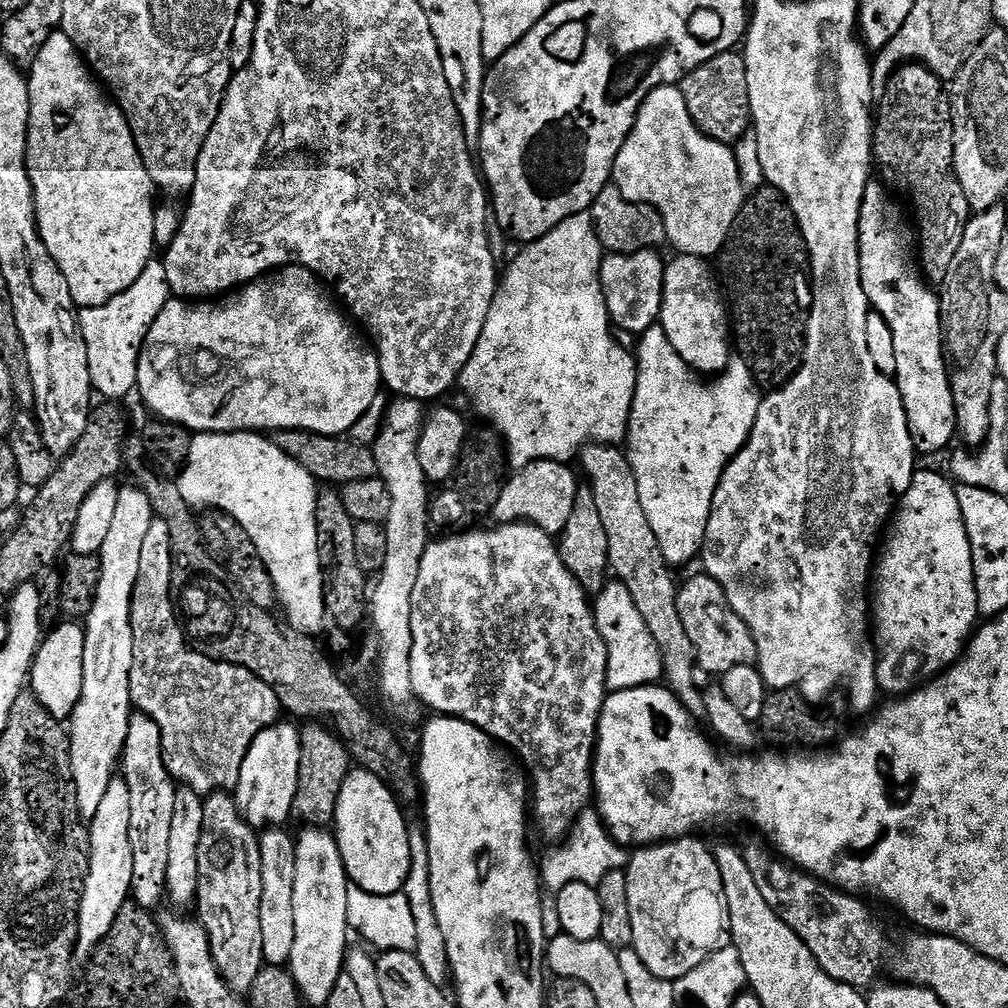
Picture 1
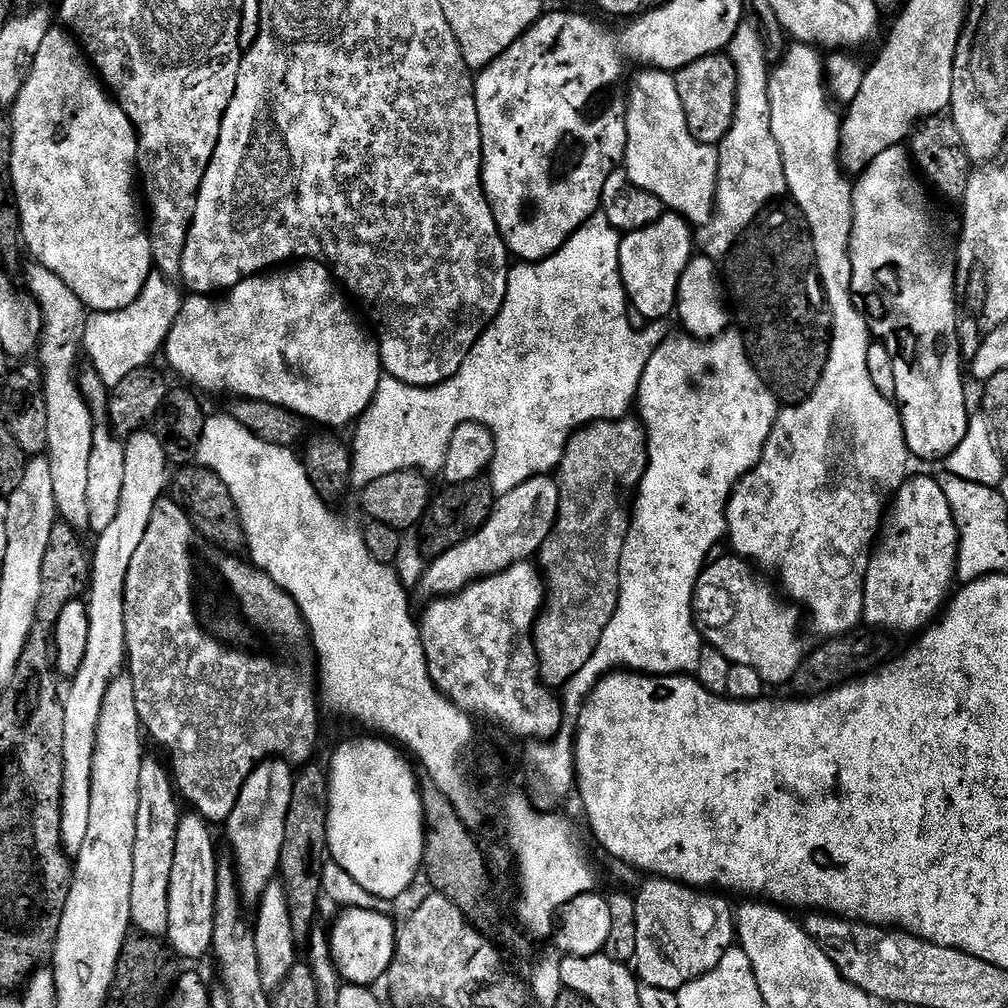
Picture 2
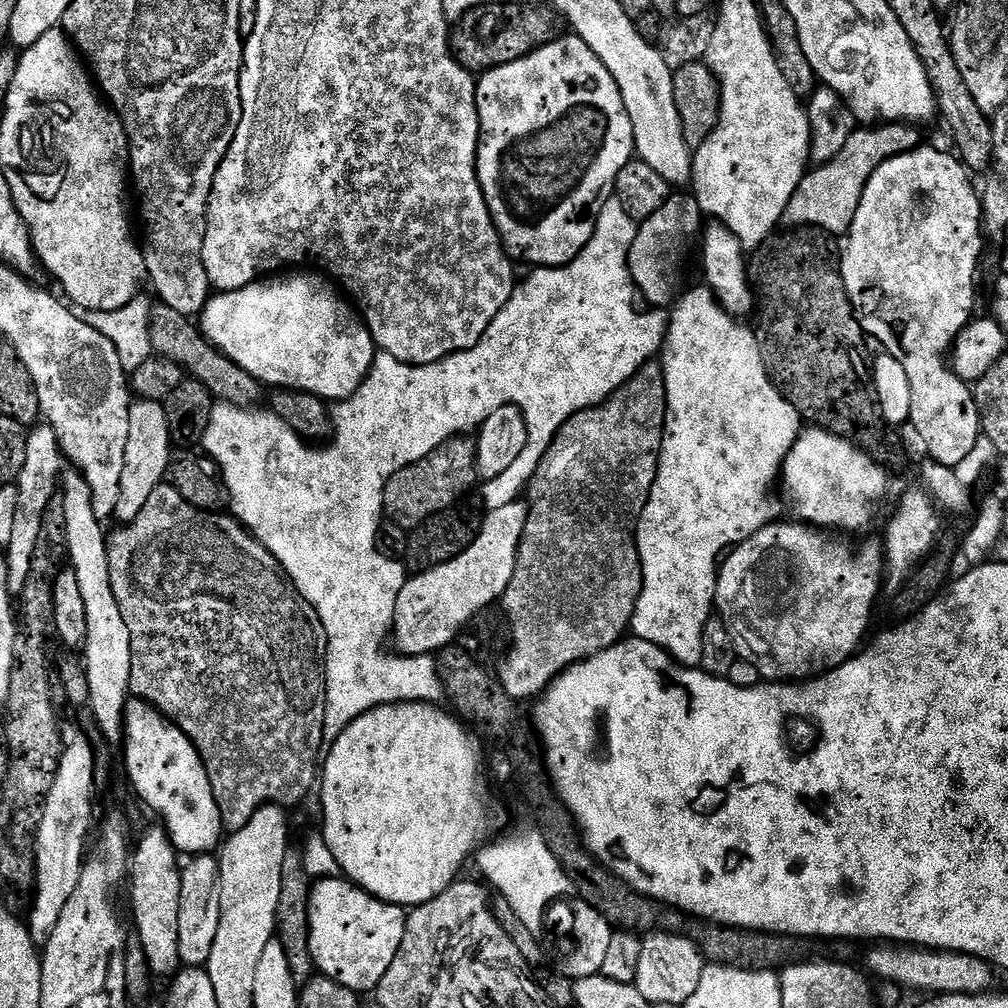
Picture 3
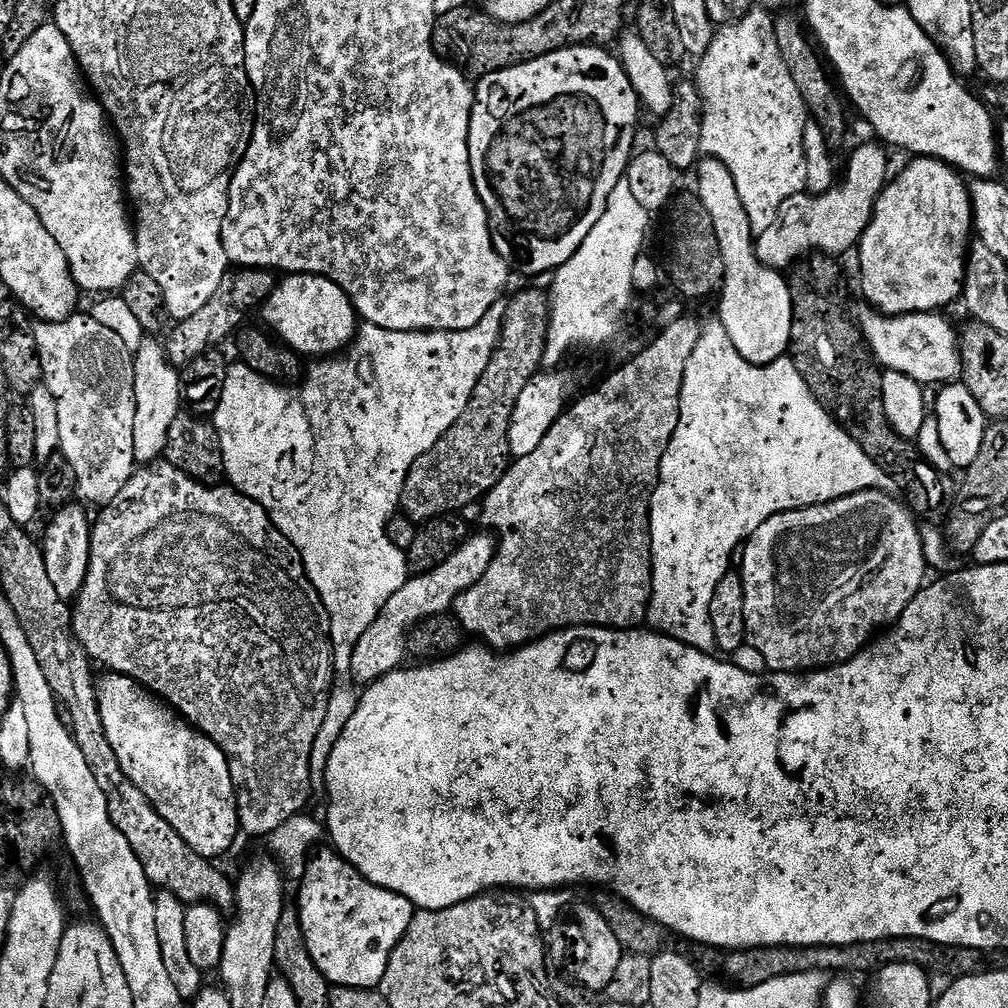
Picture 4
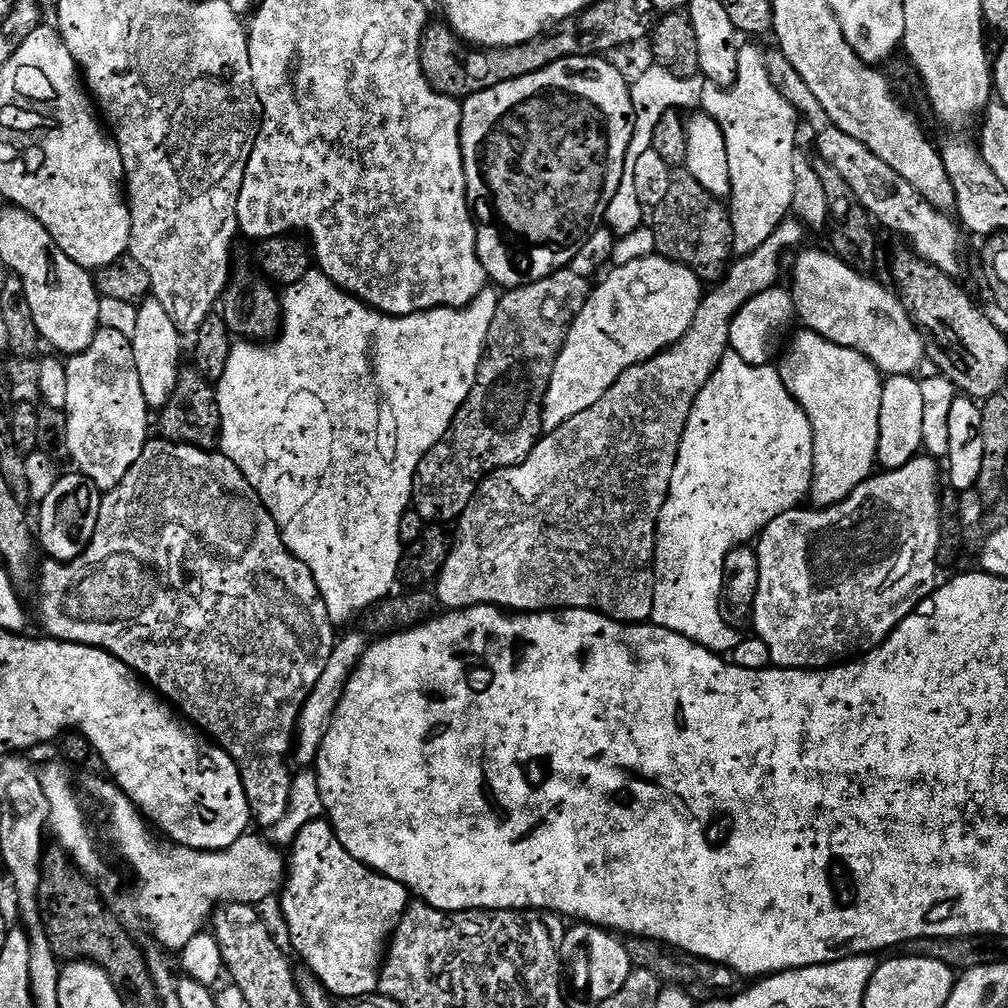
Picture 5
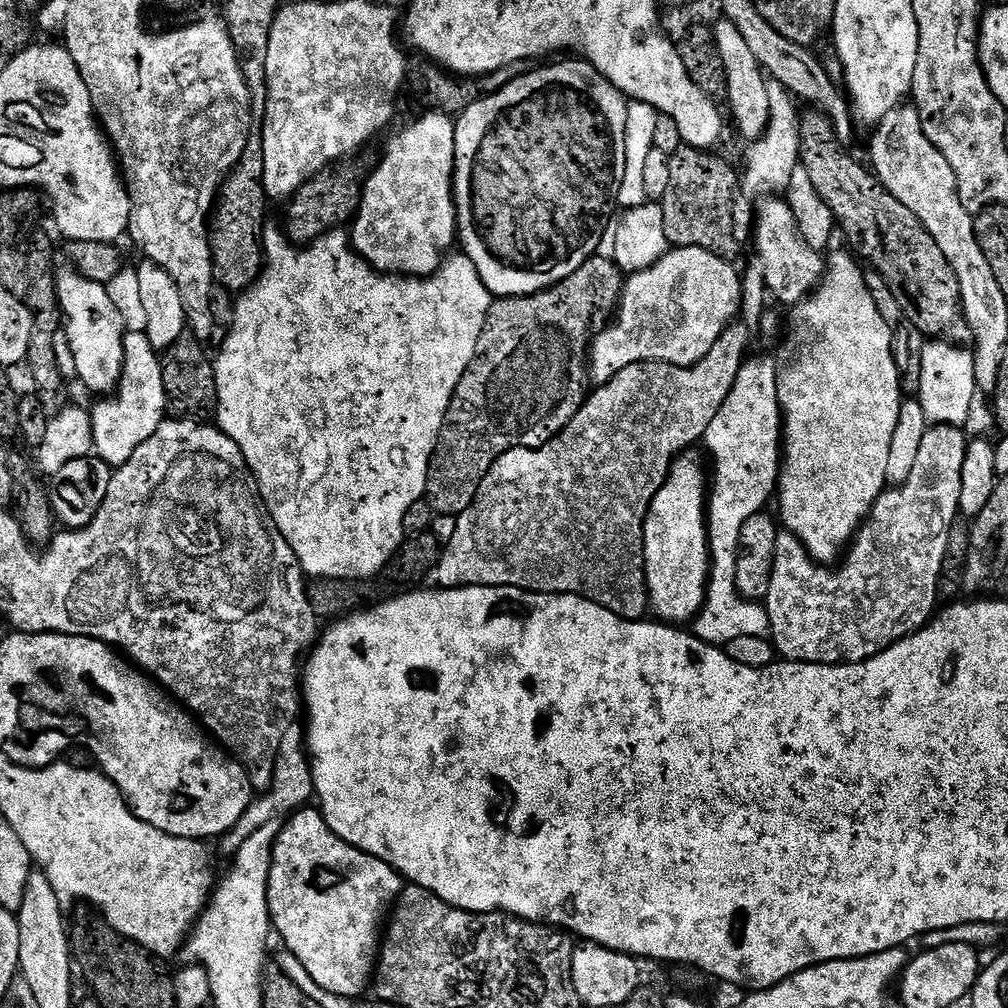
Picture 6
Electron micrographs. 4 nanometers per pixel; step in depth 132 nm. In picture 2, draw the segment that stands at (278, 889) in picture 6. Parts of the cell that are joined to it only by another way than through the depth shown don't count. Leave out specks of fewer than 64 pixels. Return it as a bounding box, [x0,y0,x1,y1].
[328,908,397,986]

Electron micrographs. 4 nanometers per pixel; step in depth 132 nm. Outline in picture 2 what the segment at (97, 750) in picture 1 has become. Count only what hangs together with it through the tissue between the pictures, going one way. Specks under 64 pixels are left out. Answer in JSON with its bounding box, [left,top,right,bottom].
[62,430,170,858]

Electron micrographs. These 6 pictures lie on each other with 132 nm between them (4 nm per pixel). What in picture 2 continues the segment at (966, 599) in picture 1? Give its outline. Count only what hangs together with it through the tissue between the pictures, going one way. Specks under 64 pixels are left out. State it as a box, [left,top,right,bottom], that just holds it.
[863,476,959,633]

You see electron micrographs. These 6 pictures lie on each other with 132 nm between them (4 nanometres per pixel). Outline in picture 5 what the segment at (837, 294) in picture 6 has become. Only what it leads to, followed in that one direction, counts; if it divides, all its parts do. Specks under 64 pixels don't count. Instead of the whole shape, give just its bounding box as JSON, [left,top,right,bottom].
[778,330,884,508]

